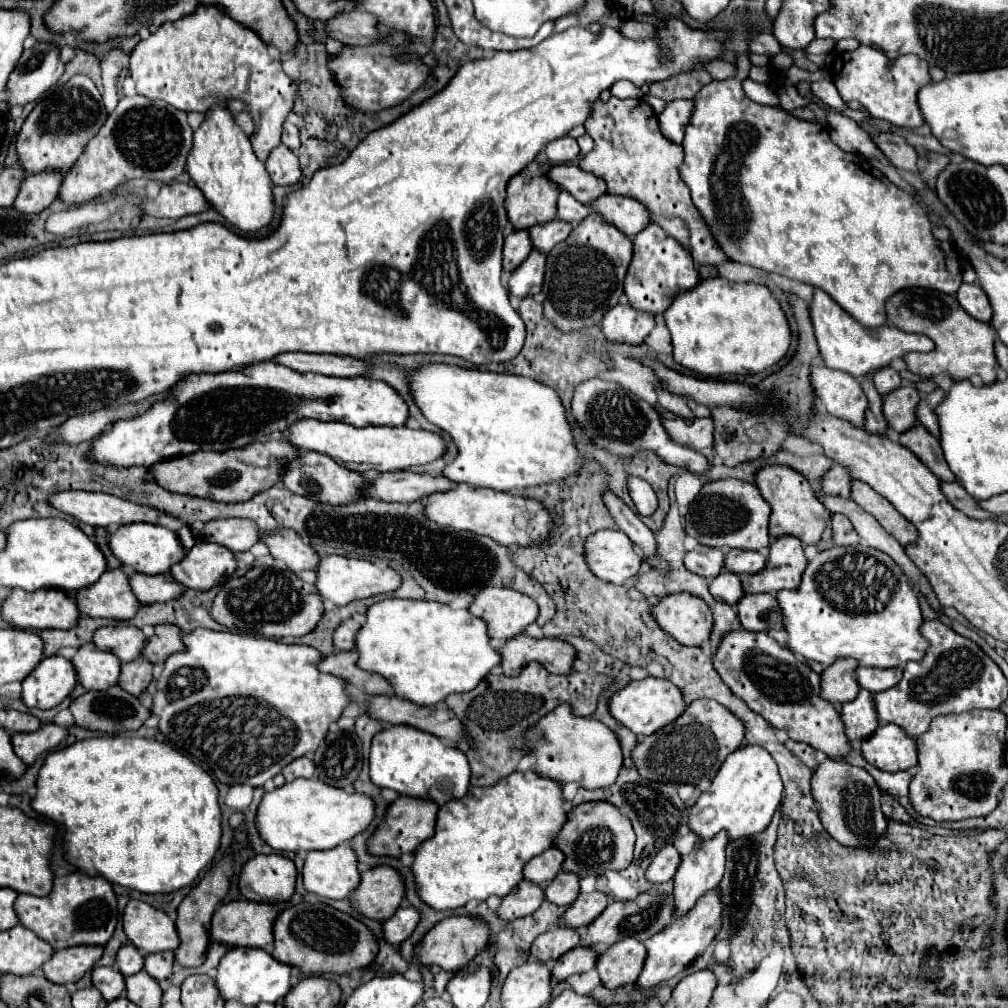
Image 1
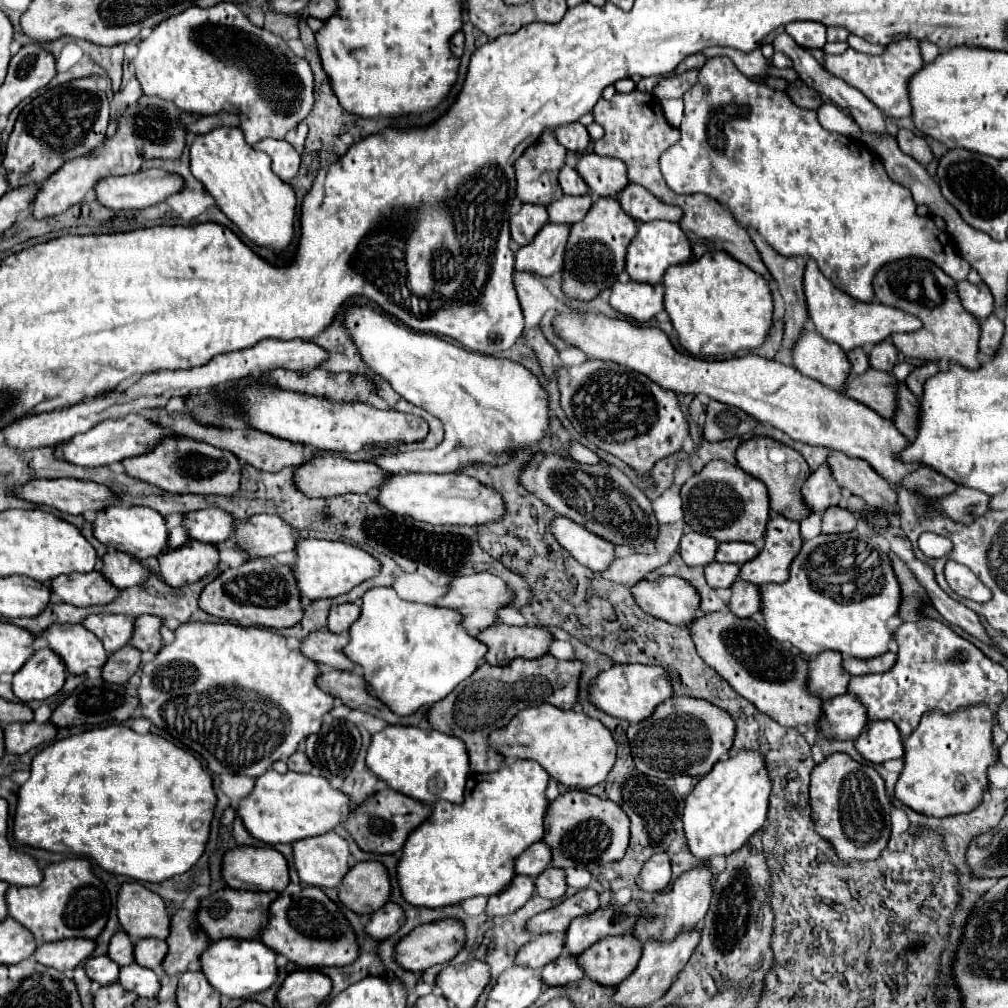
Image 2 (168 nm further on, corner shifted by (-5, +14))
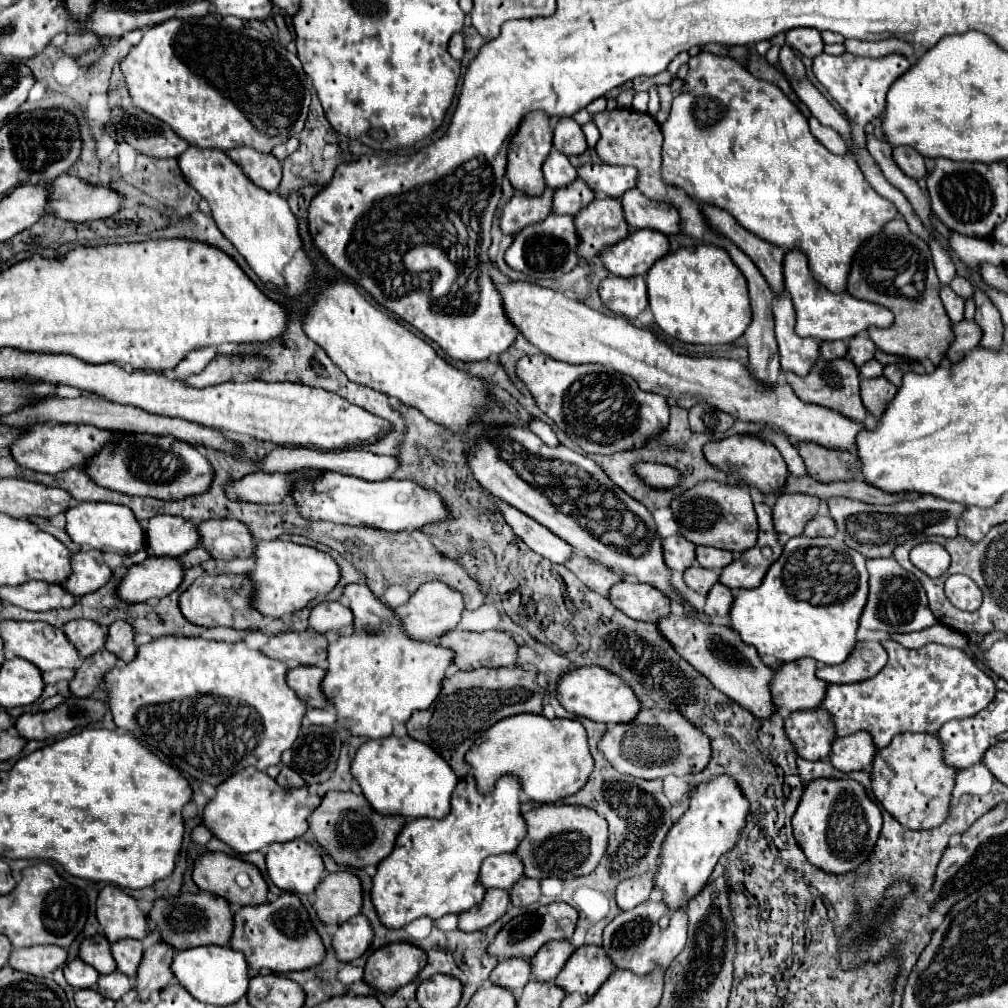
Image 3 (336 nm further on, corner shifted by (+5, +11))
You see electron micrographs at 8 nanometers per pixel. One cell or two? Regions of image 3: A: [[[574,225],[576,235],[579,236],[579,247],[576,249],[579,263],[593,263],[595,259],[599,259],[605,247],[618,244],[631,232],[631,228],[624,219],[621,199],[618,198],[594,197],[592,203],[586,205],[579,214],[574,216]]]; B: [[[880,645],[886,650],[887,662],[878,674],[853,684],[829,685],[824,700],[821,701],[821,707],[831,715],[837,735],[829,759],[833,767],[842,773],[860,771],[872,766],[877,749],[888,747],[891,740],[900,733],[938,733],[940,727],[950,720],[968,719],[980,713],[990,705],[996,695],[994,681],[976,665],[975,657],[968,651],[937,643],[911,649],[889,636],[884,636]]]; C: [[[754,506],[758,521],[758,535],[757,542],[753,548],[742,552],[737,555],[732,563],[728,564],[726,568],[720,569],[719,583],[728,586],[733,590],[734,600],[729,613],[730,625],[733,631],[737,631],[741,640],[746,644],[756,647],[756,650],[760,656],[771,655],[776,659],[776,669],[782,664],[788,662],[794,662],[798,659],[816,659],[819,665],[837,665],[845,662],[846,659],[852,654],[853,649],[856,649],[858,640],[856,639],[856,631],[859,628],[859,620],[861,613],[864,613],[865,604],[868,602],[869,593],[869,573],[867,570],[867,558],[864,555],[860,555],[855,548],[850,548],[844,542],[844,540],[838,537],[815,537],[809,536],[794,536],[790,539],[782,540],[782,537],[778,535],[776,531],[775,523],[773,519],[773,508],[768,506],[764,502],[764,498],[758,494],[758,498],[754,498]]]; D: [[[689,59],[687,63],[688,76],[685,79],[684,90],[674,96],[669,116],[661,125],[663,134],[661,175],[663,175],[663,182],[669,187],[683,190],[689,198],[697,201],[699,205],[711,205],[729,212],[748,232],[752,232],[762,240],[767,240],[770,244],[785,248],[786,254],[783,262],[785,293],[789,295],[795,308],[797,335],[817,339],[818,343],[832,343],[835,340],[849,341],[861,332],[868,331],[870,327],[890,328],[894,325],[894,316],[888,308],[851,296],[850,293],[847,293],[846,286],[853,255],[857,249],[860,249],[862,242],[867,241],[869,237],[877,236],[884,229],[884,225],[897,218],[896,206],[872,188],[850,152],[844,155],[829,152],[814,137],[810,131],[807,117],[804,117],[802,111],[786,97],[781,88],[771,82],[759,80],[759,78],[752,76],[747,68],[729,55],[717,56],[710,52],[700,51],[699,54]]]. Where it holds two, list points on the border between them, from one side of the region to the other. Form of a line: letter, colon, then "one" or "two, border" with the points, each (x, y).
A: one
B: two, border (837, 737), (848, 735), (858, 730), (865, 730), (871, 736), (876, 749)
C: two, border (784, 542), (779, 556), (769, 566), (763, 579), (756, 587), (737, 588), (733, 591)
D: two, border (786, 251), (799, 250), (806, 257), (811, 275), (819, 283), (834, 292), (846, 293)

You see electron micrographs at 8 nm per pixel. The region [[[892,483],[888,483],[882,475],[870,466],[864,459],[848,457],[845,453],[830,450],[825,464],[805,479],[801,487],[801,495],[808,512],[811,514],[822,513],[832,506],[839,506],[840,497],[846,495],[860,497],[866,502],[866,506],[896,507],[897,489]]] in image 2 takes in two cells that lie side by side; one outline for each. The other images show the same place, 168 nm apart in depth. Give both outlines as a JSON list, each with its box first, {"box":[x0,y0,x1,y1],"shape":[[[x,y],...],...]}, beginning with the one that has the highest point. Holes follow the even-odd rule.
[{"box":[825,450,897,507],"shape":[[[830,450],[826,457],[825,464],[830,467],[831,477],[836,480],[836,483],[843,489],[846,495],[860,497],[866,502],[866,506],[883,506],[896,507],[897,504],[897,489],[893,488],[892,483],[888,483],[882,475],[876,472],[870,466],[870,463],[864,459],[848,457],[845,453]]]},{"box":[801,464,845,513],"shape":[[[823,464],[805,479],[801,487],[801,495],[808,512],[822,513],[832,506],[839,506],[840,497],[845,493],[831,477],[830,467]]]}]

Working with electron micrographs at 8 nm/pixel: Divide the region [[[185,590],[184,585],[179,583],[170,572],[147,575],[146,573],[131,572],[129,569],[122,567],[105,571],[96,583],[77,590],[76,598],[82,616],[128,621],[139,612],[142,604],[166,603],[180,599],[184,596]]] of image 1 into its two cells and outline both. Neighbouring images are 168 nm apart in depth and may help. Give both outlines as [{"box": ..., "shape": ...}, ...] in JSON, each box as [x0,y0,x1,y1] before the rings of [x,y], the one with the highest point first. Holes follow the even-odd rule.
[{"box":[77,568,142,621],"shape":[[[117,568],[105,571],[101,578],[77,590],[77,606],[82,616],[128,621],[139,612],[142,603],[130,584],[131,571]]]},{"box":[130,572,186,605],"shape":[[[131,572],[130,584],[137,599],[147,605],[180,599],[186,590],[170,572],[158,575]]]}]

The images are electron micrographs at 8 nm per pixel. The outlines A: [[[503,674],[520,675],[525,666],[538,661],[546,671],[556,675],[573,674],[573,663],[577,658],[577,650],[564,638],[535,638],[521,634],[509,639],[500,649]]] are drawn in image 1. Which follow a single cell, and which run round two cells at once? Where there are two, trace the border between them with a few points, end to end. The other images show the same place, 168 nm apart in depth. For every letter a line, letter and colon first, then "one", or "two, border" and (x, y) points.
A: one

